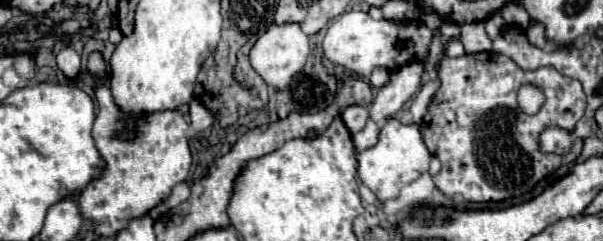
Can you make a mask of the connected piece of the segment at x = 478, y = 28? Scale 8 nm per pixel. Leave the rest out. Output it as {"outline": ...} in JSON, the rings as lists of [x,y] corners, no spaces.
{"outline":[[[474,22],[474,24],[464,24],[462,26],[462,36],[460,36],[464,48],[468,54],[474,52],[488,52],[492,40],[486,36],[484,32],[484,24],[482,22]]]}

